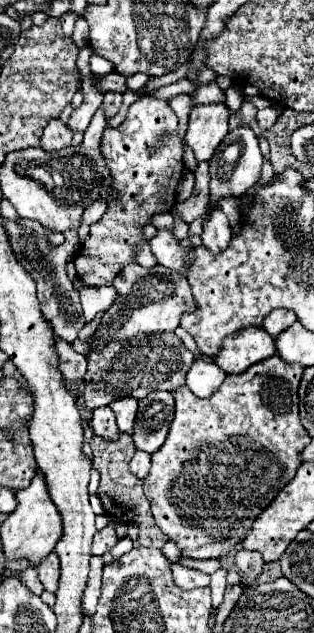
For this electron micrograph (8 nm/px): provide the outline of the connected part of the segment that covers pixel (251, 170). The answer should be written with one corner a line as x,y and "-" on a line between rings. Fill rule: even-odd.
238,126
236,130
228,132
226,138
222,140
220,148
216,150
216,154
210,158
210,206
208,206
208,212
210,208
218,206
218,200
222,196
242,196
246,194
248,188
252,188
256,184
256,180
260,178
260,170
262,170
262,152
258,148
258,138
256,134
252,132
250,126
-
232,144
238,144
240,146
240,156
236,158
236,162
222,162
222,152
226,150
226,146
232,146

